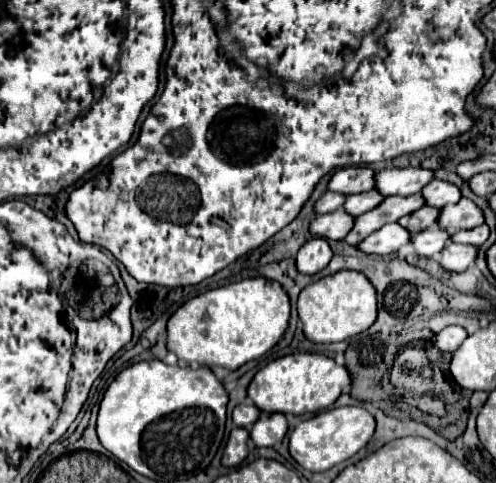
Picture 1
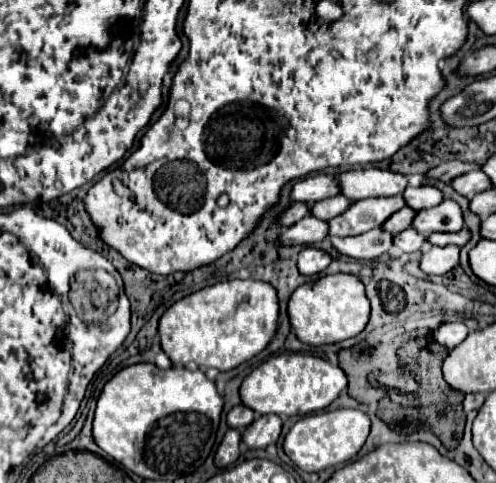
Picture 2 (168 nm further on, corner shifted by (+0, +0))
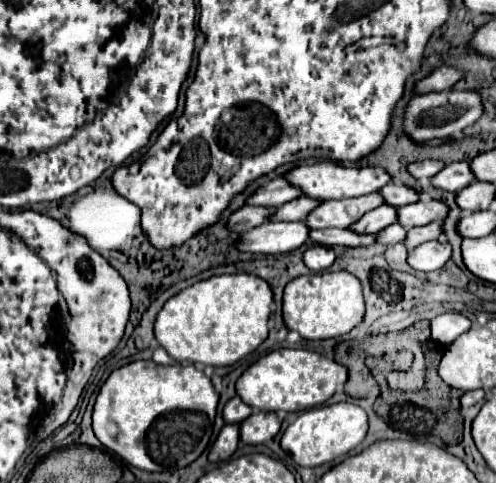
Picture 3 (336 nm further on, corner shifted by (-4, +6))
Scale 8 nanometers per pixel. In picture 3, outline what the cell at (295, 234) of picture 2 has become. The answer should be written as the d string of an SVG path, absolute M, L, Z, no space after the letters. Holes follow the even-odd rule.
M275 221L265 223L255 229L251 229L247 235L241 235L241 241L237 247L241 251L251 253L263 253L263 255L277 255L293 251L307 243L309 237L307 225L303 221Z

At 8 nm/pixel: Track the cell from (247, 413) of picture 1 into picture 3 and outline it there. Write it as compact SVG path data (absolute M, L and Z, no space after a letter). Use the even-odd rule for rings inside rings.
M233 397L233 399L225 405L225 409L223 409L223 419L225 419L225 423L235 423L235 425L239 425L239 423L243 423L251 413L253 413L253 409L251 409L249 405L245 405L239 397Z

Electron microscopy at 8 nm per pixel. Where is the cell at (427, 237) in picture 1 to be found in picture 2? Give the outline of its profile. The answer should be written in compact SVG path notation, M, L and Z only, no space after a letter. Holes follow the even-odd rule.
M413 227L401 231L399 235L393 235L393 245L403 251L403 253L413 253L413 251L419 251L425 243L425 237L419 235Z

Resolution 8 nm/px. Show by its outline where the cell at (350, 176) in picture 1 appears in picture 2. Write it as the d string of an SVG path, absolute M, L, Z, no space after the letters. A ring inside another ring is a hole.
M315 175L301 179L293 185L289 197L291 201L301 201L301 203L315 203L319 199L327 199L339 193L339 187L335 187L335 175Z

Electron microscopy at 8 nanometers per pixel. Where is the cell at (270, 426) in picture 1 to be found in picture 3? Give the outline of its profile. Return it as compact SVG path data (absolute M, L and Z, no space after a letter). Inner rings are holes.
M259 411L241 423L241 439L247 445L259 445L273 439L281 429L281 421L273 411Z

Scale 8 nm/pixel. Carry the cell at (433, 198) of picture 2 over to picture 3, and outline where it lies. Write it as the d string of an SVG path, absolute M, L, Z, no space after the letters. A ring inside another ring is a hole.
M391 183L391 185L385 185L379 193L385 197L387 203L397 205L397 207L401 207L401 205L409 205L411 201L417 201L417 199L421 197L415 189L403 185L403 183Z

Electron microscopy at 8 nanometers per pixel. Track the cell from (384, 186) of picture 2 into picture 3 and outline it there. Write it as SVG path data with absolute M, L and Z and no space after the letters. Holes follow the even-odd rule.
M331 161L295 167L293 171L287 173L287 179L295 187L301 187L307 197L315 197L315 199L323 199L323 201L361 197L361 195L367 195L365 189L377 189L379 191L383 185L391 183L391 175L381 167L343 167L343 165L335 165Z

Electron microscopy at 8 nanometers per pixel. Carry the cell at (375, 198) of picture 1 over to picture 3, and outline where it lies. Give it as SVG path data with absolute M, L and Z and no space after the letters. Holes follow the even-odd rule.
M311 197L293 199L293 201L277 207L271 221L303 221L303 217L307 217L307 213L311 213L311 209L315 209L315 205L319 205L319 201L311 201Z

